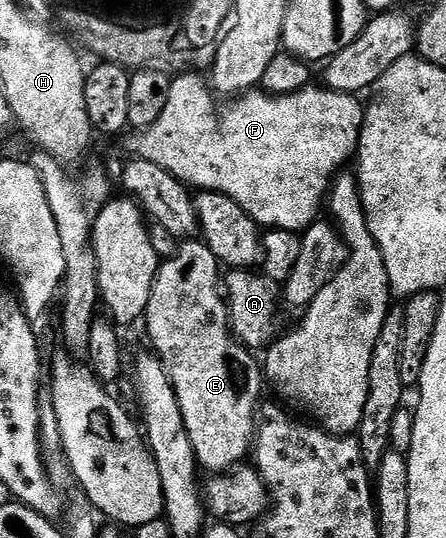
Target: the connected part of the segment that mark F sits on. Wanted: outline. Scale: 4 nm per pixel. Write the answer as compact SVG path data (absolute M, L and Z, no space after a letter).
M184 72L176 75L169 86L169 102L165 102L165 110L161 110L161 118L157 118L157 122L153 122L153 126L142 129L138 133L139 136L139 152L138 159L154 162L155 165L161 166L161 170L165 170L169 174L173 174L182 184L187 185L191 190L202 190L205 192L220 192L229 198L233 198L233 202L237 202L237 206L241 206L241 210L245 210L245 214L249 214L255 223L264 229L270 230L280 228L281 230L289 230L290 232L298 232L300 234L307 231L310 224L320 219L321 212L319 207L324 207L325 201L328 199L331 185L336 176L344 171L343 168L347 164L347 159L354 157L359 151L359 135L363 129L363 118L365 115L364 105L359 105L360 97L349 92L334 92L333 89L326 86L308 86L297 90L293 94L285 94L284 96L273 96L262 90L252 90L244 92L238 98L232 99L231 104L223 113L220 114L215 109L216 93L213 91L210 83L206 79L202 80L199 72Z

